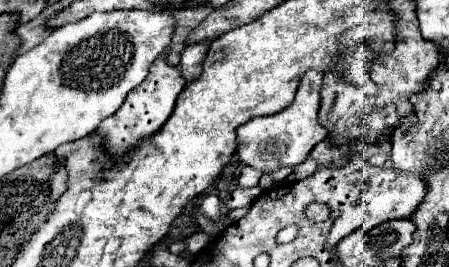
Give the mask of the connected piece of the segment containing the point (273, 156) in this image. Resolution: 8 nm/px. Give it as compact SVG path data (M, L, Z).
M308 70L300 82L300 88L296 92L294 102L288 108L284 108L280 114L254 118L248 124L240 126L238 128L240 144L236 148L238 158L246 166L252 166L262 172L274 172L282 166L300 164L310 154L310 150L328 136L326 130L316 120L318 118L320 88L322 88L322 74L316 70Z

